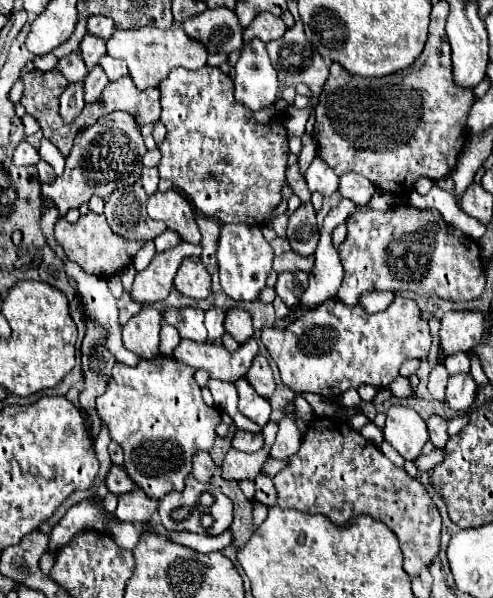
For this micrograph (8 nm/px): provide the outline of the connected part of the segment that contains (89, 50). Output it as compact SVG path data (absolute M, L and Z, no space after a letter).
M87 33L81 41L81 57L87 65L87 69L93 69L99 63L99 57L103 57L105 51L105 41L101 37L95 37L91 33Z

